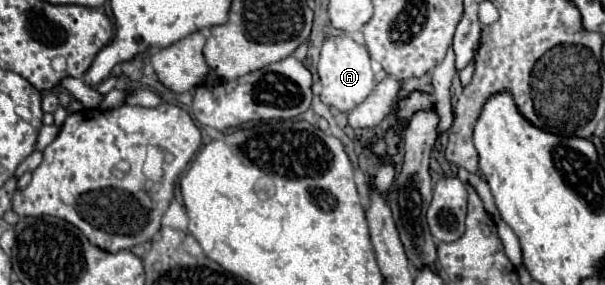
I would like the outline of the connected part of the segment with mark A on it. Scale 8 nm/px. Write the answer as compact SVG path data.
M332 26L338 34L328 34L328 38L324 40L322 52L320 52L320 60L318 60L318 76L320 76L320 84L322 84L322 92L320 92L320 100L340 112L348 112L354 106L358 106L360 102L364 102L370 92L374 90L374 72L370 66L370 54L366 50L366 46L357 44L356 38L348 36L343 30L338 30L336 26Z

